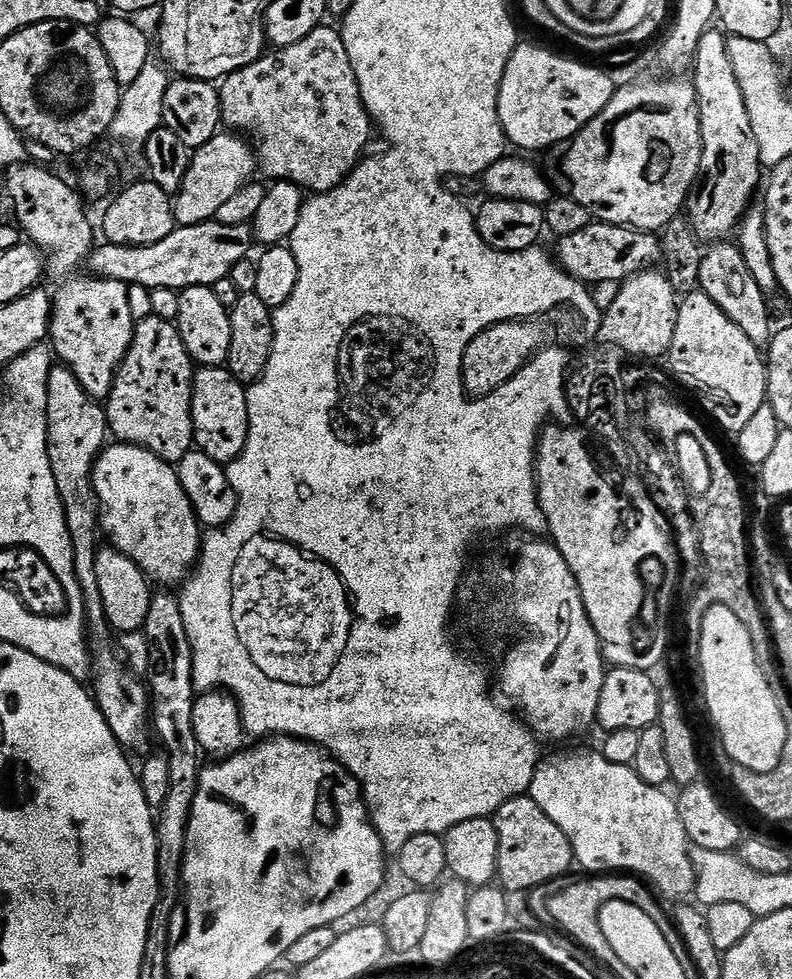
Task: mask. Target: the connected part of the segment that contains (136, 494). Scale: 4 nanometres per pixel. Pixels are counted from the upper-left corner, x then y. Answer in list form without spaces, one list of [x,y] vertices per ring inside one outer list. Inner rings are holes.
[[[112,442],[96,459],[92,481],[100,503],[100,530],[107,543],[134,561],[149,581],[160,586],[183,585],[200,558],[202,525],[190,506],[190,498],[186,498],[186,490],[182,490],[175,467],[136,444]]]

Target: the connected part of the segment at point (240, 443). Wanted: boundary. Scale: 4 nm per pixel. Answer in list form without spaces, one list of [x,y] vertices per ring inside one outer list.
[[[227,367],[195,369],[192,378],[192,425],[194,444],[214,462],[227,465],[246,446],[250,423],[250,396],[245,385],[230,375]]]

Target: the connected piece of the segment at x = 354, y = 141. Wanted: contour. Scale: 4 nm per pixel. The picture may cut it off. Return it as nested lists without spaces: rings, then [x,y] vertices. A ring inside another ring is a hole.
[[[321,26],[316,28],[306,38],[302,38],[302,42],[294,42],[294,46],[277,48],[265,55],[259,56],[250,66],[239,68],[237,72],[231,72],[231,74],[219,81],[218,84],[220,90],[221,121],[229,129],[250,138],[251,143],[254,145],[259,171],[261,173],[264,171],[269,176],[267,178],[269,181],[296,184],[302,190],[307,190],[312,194],[329,192],[338,187],[356,169],[356,165],[360,163],[362,157],[369,151],[369,149],[367,150],[368,143],[372,140],[372,132],[374,133],[372,118],[368,115],[366,106],[362,102],[362,94],[358,90],[358,78],[354,74],[354,66],[350,62],[350,54],[346,54],[346,46],[342,42],[339,31],[335,27],[328,27]]]

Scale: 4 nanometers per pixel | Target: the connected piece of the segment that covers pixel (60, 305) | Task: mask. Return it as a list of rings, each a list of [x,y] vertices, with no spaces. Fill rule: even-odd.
[[[83,274],[68,280],[52,301],[50,348],[55,359],[82,382],[82,390],[101,402],[112,393],[118,370],[130,350],[136,321],[130,314],[129,285]]]

